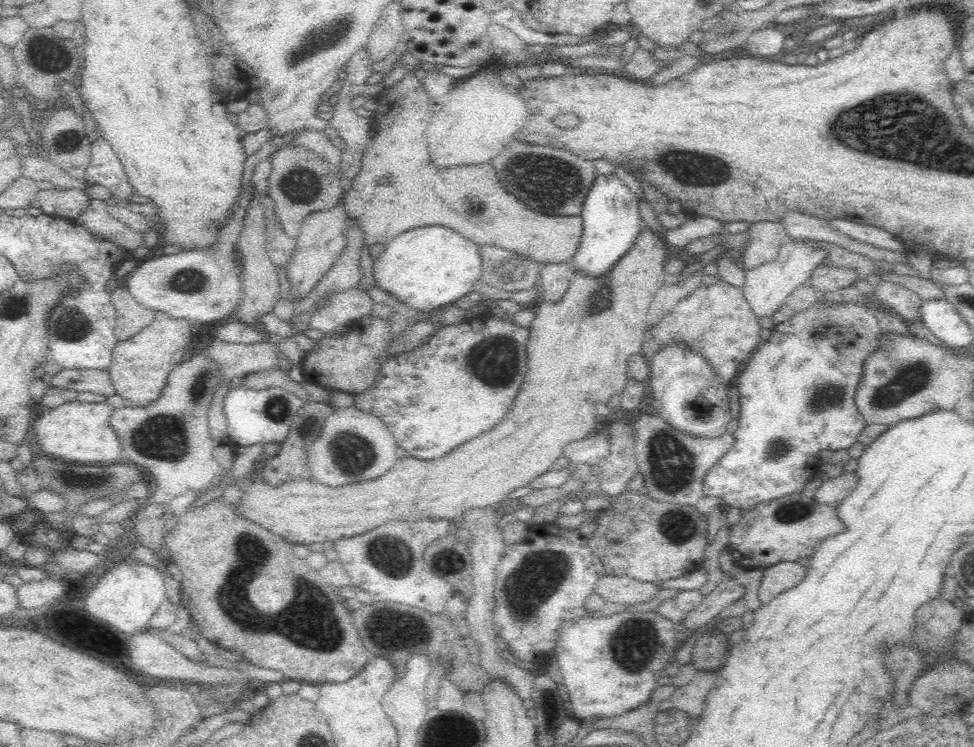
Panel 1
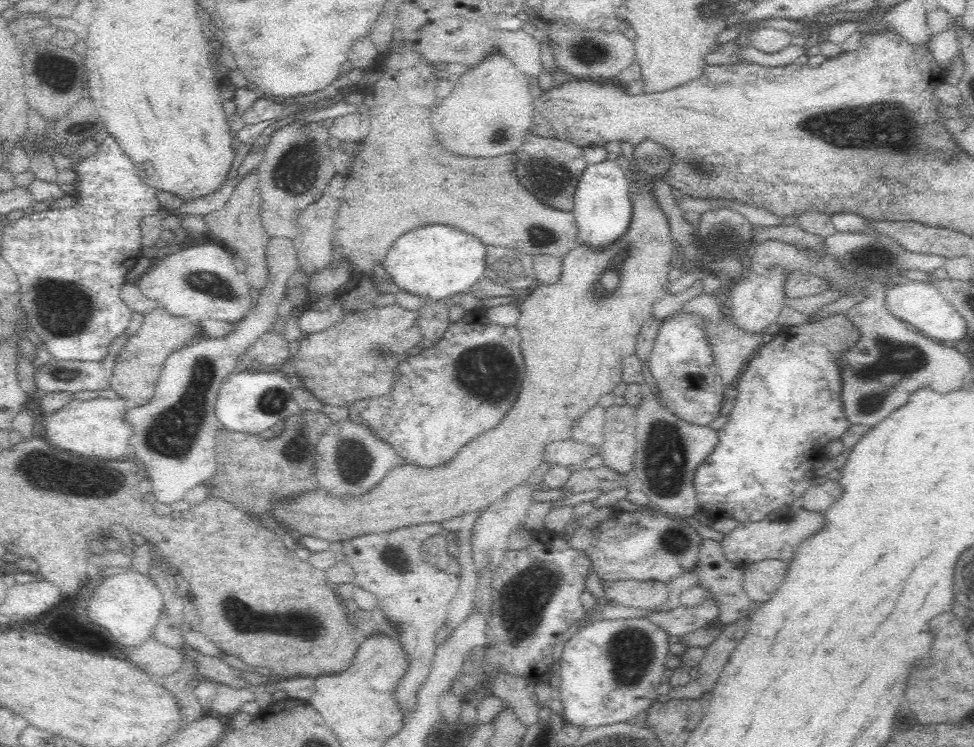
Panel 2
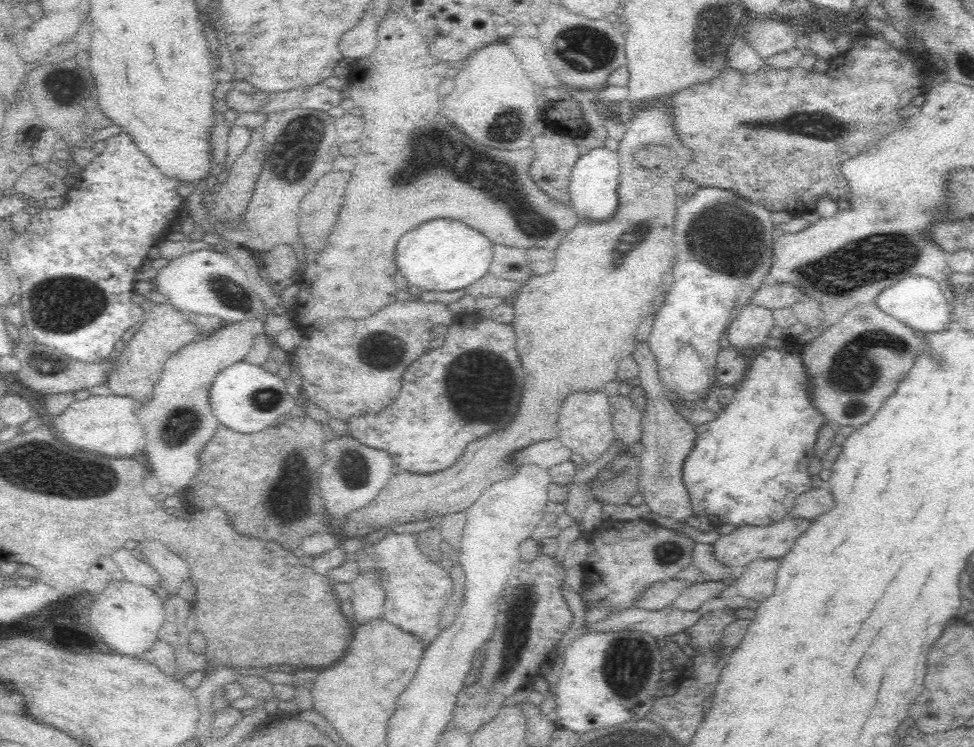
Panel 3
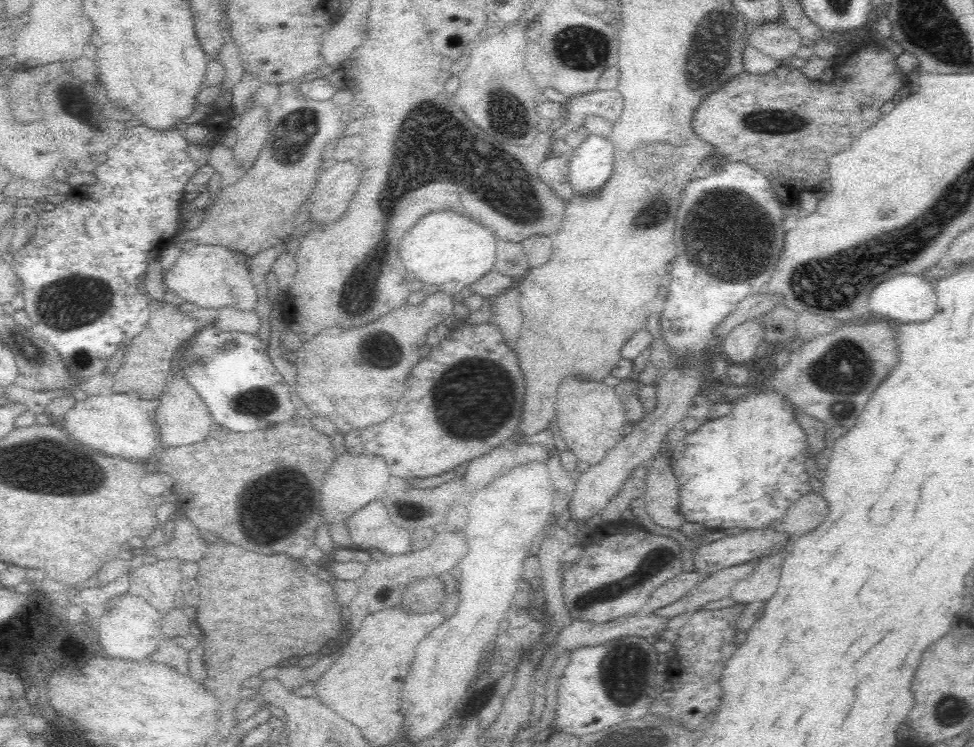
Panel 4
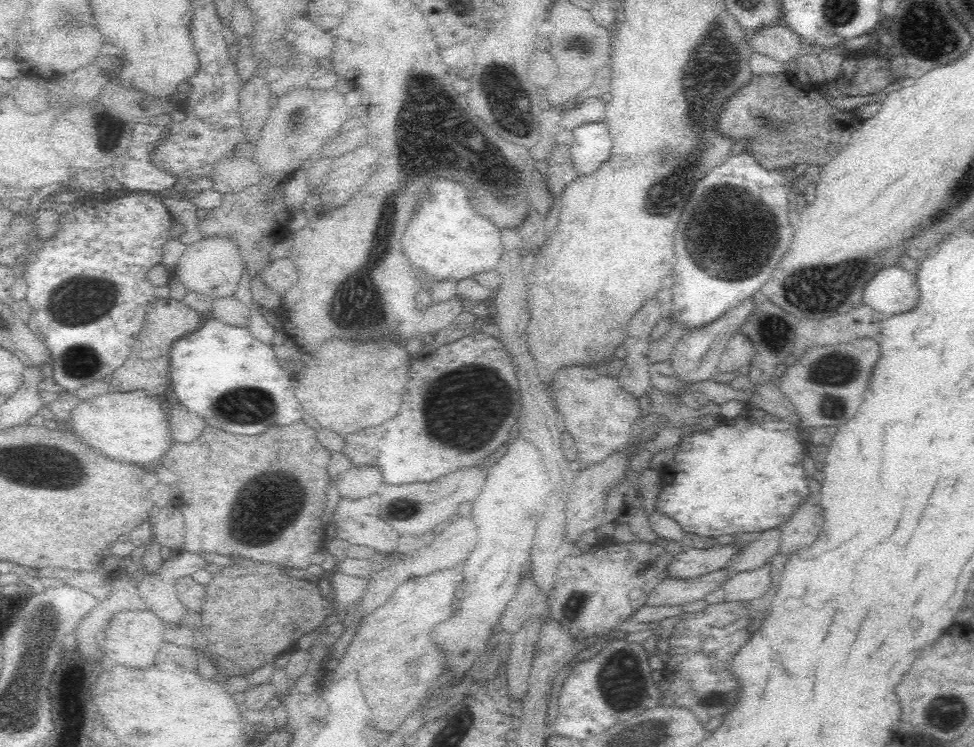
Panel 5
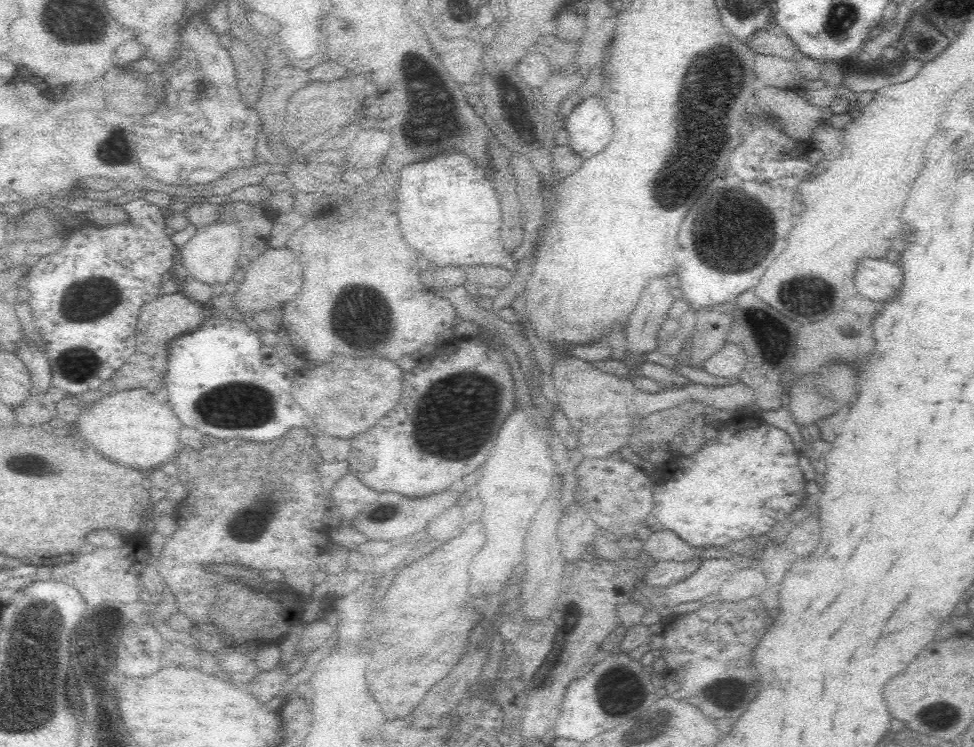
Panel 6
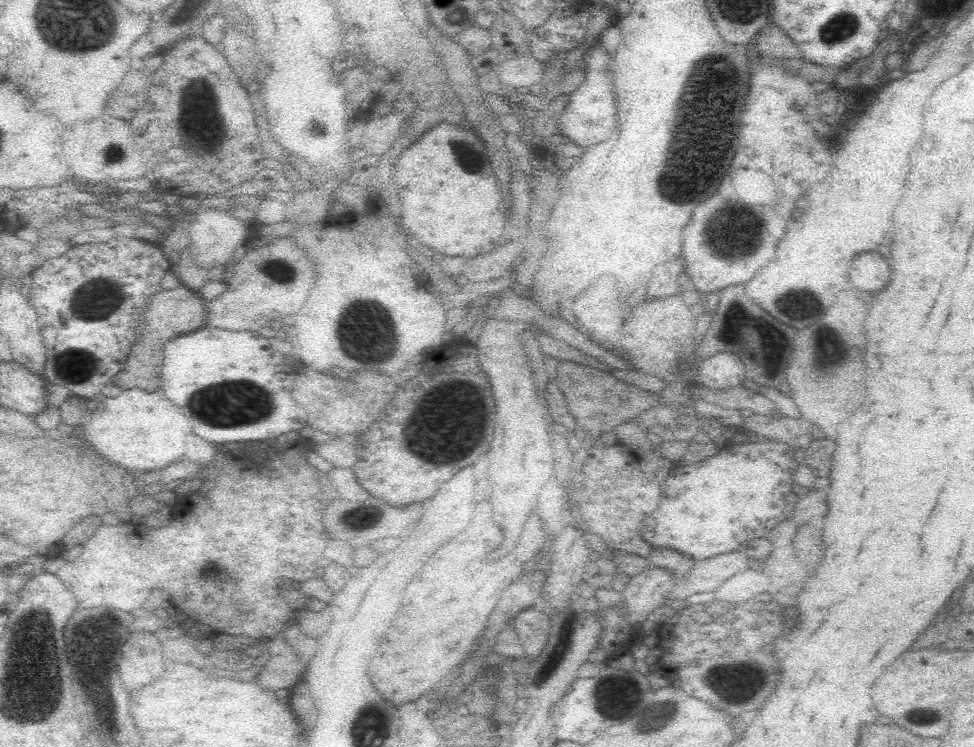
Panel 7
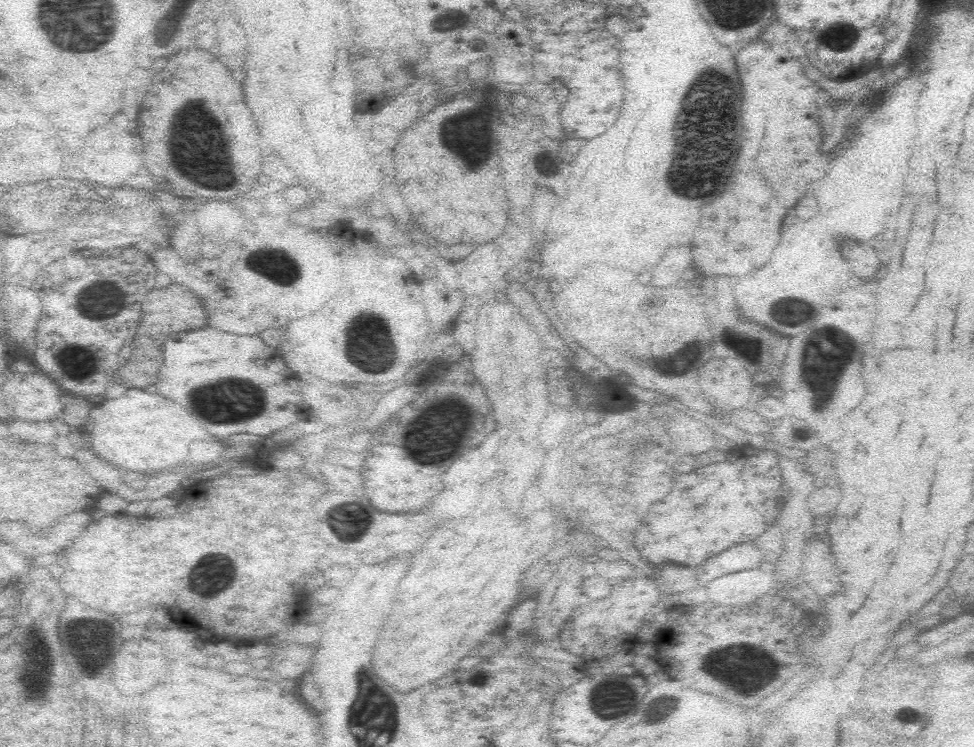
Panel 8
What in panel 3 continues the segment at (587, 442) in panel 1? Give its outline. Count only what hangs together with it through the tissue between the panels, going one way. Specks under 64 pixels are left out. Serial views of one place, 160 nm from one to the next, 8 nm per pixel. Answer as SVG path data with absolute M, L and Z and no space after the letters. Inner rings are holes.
M556 438L530 444L528 448L522 448L514 454L514 465L534 464L540 468L549 469L551 466L570 461L572 452L570 448L562 446Z

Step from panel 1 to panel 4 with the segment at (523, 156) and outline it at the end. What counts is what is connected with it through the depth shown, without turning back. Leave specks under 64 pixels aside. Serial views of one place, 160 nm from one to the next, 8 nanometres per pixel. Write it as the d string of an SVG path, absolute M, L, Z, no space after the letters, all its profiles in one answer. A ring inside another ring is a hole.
M565 138L556 140L553 145L553 153L550 158L544 159L538 165L538 176L549 186L556 194L562 194L562 200L572 198L575 190L568 186L569 160L572 156L572 144L568 146Z

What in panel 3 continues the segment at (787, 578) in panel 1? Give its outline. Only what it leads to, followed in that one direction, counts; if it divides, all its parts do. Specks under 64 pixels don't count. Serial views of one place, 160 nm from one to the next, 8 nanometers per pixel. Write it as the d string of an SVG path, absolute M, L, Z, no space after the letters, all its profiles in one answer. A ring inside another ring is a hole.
M762 559L750 562L742 570L736 572L732 580L731 592L758 602L774 594L774 582L780 561L776 559Z

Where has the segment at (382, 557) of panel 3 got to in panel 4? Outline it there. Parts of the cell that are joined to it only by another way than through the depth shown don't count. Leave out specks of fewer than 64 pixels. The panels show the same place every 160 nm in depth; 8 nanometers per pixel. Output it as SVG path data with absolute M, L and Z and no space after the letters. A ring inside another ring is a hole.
M380 500L360 507L344 520L344 525L358 550L378 548L384 554L410 552L410 532L390 522ZM424 578L420 582L412 582L402 596L402 602L414 610L434 610L440 608L444 600L444 584L438 578Z

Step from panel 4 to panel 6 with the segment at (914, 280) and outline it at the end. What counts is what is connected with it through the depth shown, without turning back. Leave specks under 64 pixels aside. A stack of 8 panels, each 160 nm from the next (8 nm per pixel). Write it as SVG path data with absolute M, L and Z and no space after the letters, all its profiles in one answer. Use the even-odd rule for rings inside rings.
M862 260L854 276L856 288L864 298L884 302L902 286L902 270L884 260Z

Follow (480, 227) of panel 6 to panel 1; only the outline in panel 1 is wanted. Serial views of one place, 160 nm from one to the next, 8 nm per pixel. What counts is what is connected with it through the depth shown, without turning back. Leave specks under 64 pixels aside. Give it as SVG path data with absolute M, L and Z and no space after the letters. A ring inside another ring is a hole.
M420 226L400 234L373 262L375 286L396 296L407 313L426 312L473 292L483 267L479 246L444 226Z

